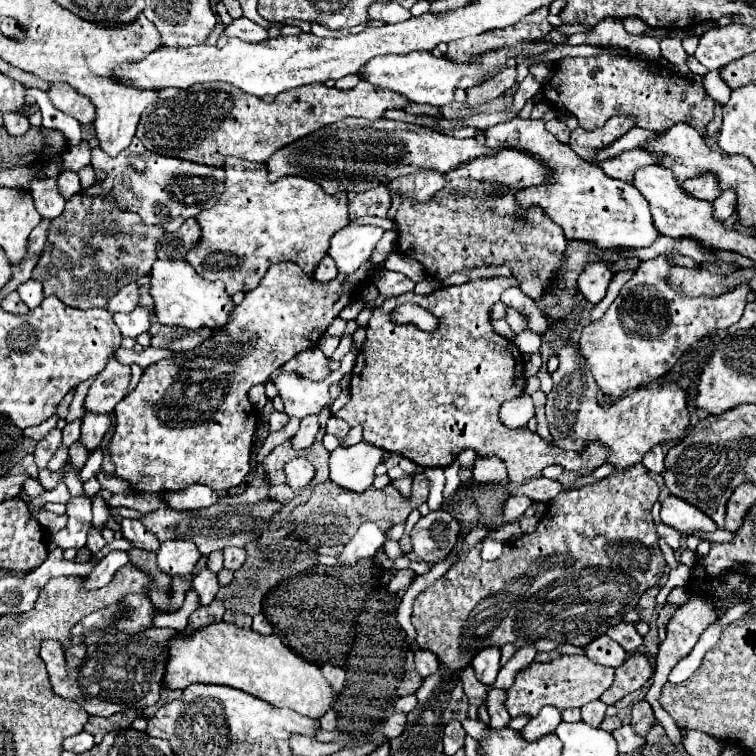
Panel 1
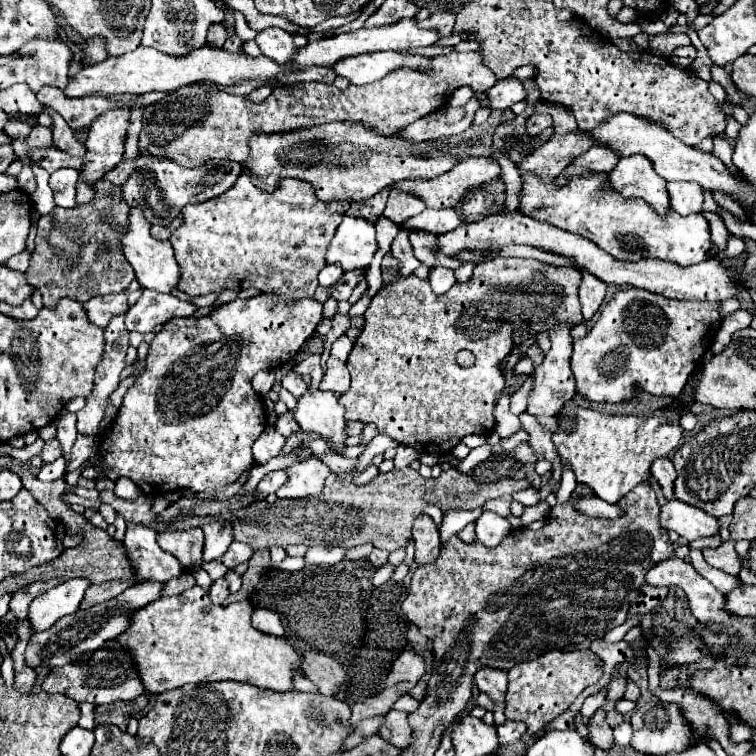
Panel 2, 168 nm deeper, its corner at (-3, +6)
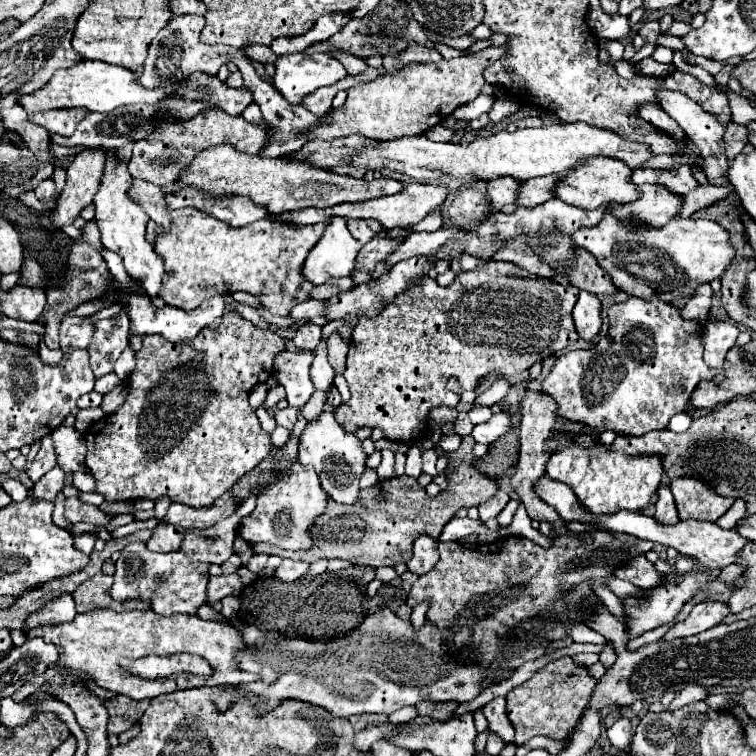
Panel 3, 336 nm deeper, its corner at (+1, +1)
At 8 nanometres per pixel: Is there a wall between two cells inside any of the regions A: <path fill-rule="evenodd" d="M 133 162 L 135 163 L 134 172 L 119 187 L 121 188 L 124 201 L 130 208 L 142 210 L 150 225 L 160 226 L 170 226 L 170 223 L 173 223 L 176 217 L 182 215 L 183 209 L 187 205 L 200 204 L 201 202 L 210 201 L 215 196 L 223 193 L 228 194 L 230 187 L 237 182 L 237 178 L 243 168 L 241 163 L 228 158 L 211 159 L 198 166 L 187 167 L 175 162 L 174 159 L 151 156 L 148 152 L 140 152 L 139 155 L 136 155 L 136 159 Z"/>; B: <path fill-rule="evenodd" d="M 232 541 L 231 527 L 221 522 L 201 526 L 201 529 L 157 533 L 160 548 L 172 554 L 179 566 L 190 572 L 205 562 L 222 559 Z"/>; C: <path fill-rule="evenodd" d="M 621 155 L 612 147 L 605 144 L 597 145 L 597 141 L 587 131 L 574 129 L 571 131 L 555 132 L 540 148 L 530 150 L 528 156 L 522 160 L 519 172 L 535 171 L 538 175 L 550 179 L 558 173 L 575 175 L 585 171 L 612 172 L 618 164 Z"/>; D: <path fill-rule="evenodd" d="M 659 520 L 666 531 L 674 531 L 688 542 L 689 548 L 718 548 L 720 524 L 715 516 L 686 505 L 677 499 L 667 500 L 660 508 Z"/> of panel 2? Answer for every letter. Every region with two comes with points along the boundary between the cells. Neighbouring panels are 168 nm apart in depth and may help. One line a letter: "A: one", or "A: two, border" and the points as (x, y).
A: one
B: two, border (201, 528), (204, 536), (201, 554), (203, 562)
C: two, border (596, 145), (592, 145), (585, 152), (575, 157), (568, 164), (565, 172)
D: two, border (718, 532), (710, 536), (698, 537), (688, 543)

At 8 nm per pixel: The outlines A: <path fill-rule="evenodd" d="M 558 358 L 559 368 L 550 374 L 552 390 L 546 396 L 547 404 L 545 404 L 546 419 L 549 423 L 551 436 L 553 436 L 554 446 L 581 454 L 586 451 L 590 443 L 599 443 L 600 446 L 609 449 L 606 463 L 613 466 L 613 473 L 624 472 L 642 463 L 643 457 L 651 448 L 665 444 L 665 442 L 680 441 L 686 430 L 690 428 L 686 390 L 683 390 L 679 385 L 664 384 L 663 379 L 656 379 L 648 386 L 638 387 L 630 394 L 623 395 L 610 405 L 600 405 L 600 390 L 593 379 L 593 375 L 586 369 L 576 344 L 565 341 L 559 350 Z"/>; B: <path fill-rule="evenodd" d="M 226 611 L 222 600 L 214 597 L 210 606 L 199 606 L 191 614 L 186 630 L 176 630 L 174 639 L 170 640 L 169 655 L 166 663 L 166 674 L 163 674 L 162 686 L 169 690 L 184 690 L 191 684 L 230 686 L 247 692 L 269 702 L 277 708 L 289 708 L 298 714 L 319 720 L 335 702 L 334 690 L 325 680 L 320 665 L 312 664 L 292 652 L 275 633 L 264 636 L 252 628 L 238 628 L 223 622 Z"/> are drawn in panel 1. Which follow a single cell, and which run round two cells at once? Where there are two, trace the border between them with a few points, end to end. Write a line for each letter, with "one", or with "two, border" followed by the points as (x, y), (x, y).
A: one
B: two, border (222, 621), (208, 623), (191, 633), (187, 633), (186, 630)

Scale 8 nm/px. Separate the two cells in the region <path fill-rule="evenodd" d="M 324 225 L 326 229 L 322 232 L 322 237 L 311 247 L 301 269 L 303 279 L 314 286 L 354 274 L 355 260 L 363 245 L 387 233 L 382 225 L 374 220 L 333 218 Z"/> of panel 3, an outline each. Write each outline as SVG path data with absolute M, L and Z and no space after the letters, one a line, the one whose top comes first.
M333 218L324 224L326 229L322 232L318 242L311 247L306 260L303 260L302 277L312 285L322 285L331 279L347 277L354 274L353 268L362 245L352 237L345 218Z
M347 219L347 227L352 237L362 246L370 242L371 239L379 238L387 233L382 225L374 220Z

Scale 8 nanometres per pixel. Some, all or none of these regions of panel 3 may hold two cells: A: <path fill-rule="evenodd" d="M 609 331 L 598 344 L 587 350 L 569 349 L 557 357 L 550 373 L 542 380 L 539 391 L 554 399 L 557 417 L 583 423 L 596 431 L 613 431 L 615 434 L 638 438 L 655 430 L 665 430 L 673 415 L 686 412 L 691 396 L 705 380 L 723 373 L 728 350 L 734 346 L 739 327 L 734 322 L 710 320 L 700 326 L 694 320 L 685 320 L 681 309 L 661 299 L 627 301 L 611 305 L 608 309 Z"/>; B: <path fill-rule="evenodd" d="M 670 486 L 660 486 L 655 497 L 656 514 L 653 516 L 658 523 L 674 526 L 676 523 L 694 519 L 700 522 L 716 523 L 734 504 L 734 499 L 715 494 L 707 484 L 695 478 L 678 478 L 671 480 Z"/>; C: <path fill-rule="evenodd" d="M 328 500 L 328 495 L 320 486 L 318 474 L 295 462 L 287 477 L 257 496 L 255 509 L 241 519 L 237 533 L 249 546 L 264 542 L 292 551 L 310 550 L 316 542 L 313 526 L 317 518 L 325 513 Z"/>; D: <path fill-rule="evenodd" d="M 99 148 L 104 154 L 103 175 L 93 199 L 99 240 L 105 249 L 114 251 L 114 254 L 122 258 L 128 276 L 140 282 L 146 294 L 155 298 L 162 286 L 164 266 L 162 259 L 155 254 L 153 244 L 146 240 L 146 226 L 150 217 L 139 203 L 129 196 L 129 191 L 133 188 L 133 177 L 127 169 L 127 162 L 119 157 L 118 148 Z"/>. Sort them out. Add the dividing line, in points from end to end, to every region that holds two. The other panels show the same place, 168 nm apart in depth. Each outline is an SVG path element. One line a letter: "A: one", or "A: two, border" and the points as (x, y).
A: two, border (703, 326), (700, 331), (702, 358), (710, 366), (721, 369)
B: two, border (670, 486), (669, 490), (673, 496), (673, 503), (677, 510), (677, 515), (681, 519)
C: one
D: one

